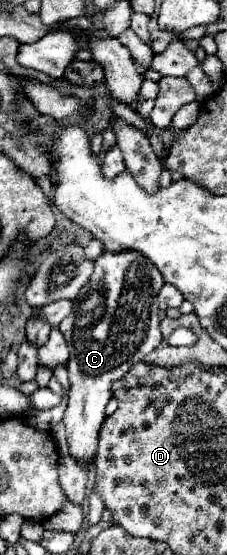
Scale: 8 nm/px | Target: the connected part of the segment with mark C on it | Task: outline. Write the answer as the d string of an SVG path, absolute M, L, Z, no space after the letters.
M132 250L120 252L120 254L102 252L100 258L94 262L94 274L90 276L88 284L80 290L80 294L74 302L72 314L66 316L58 324L58 328L62 330L62 334L68 342L68 348L70 348L70 358L68 358L68 366L66 366L68 378L70 378L70 398L68 398L68 408L64 412L64 424L66 424L70 454L78 460L90 462L96 454L98 432L106 418L104 408L106 408L108 400L112 398L114 382L118 382L130 370L130 366L140 362L162 342L162 334L158 330L160 308L158 308L158 300L154 298L154 296L158 296L158 290L162 288L162 284L164 284L164 280L160 276L160 272L156 270L156 266L152 266L152 262L144 256L140 256L138 252L132 252Z

